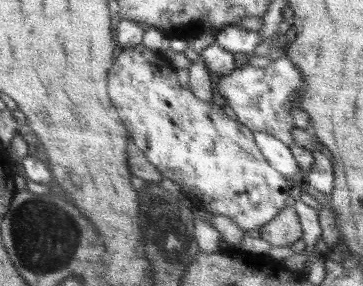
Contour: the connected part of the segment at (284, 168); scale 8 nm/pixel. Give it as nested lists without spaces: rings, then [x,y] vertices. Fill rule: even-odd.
[[[252,131],[252,133],[259,151],[271,167],[274,167],[291,182],[302,175],[301,169],[287,144],[267,132]]]

